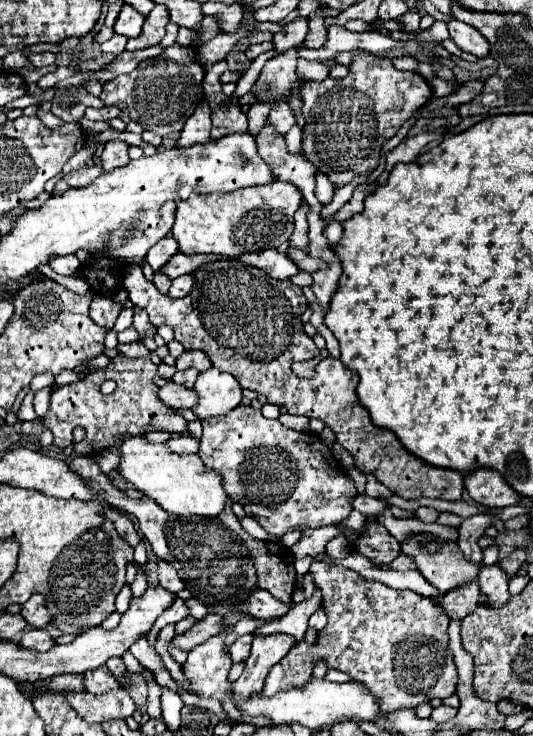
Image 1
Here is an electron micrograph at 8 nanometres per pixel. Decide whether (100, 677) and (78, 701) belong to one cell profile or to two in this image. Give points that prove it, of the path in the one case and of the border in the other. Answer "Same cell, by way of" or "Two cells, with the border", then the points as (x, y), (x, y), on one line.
Two cells, with the border (86, 691), (94, 695), (103, 695), (107, 692), (118, 690), (122, 687)

